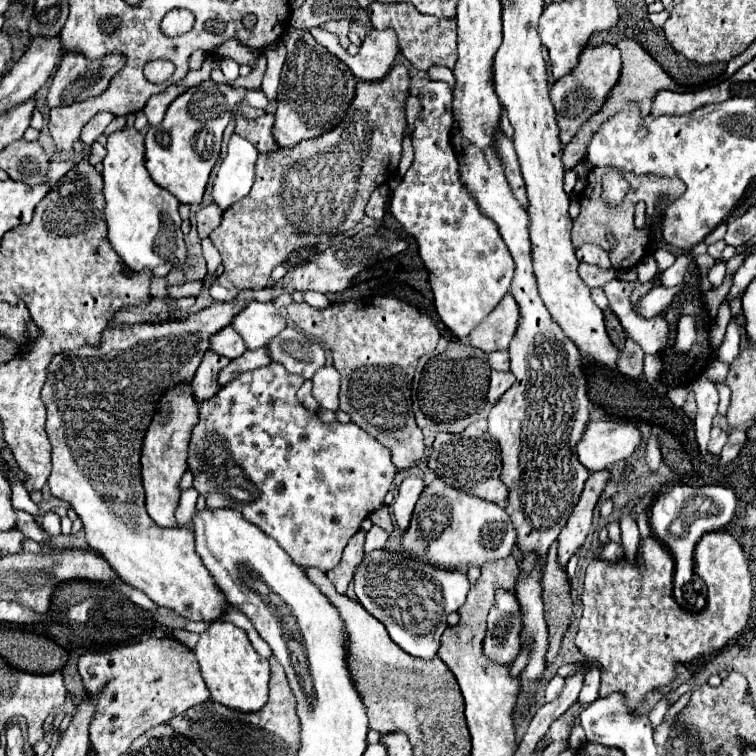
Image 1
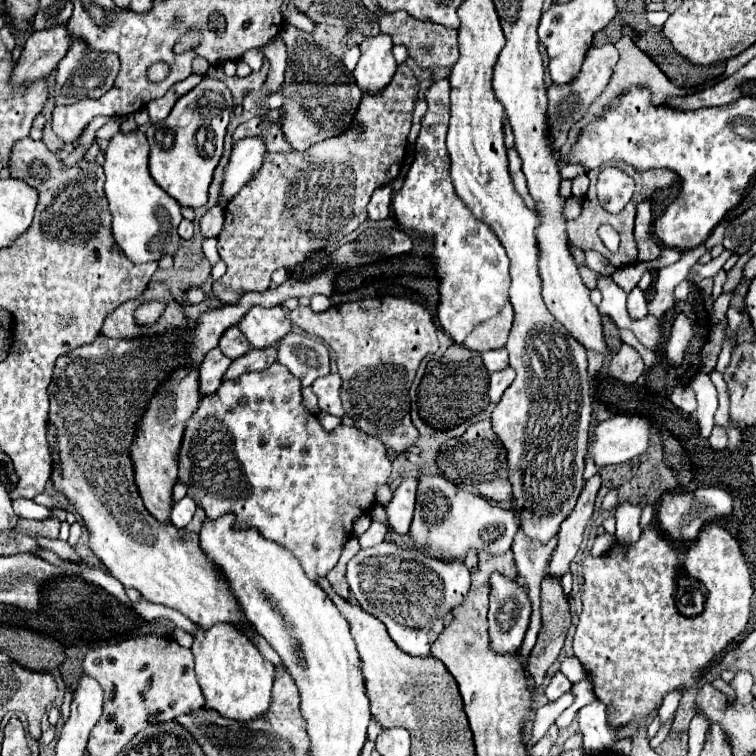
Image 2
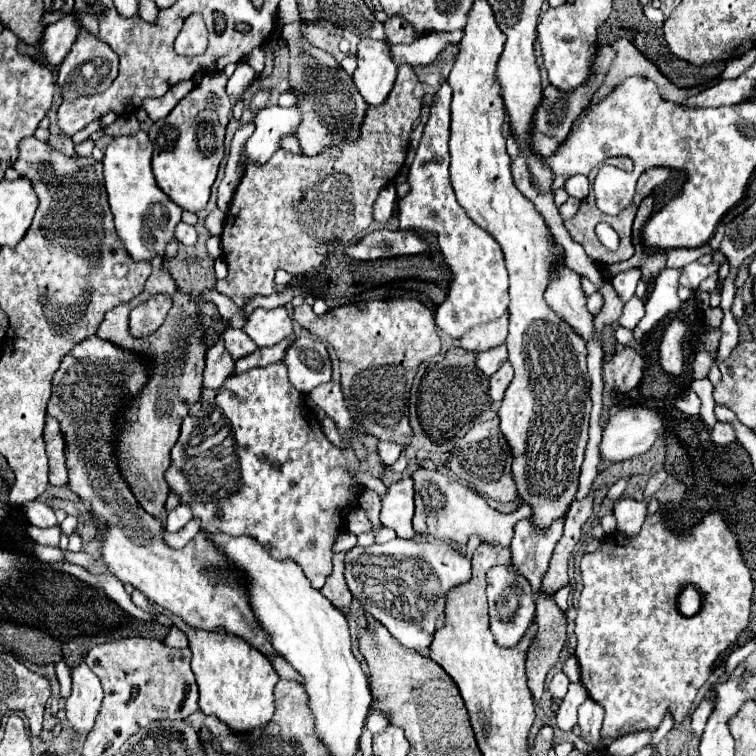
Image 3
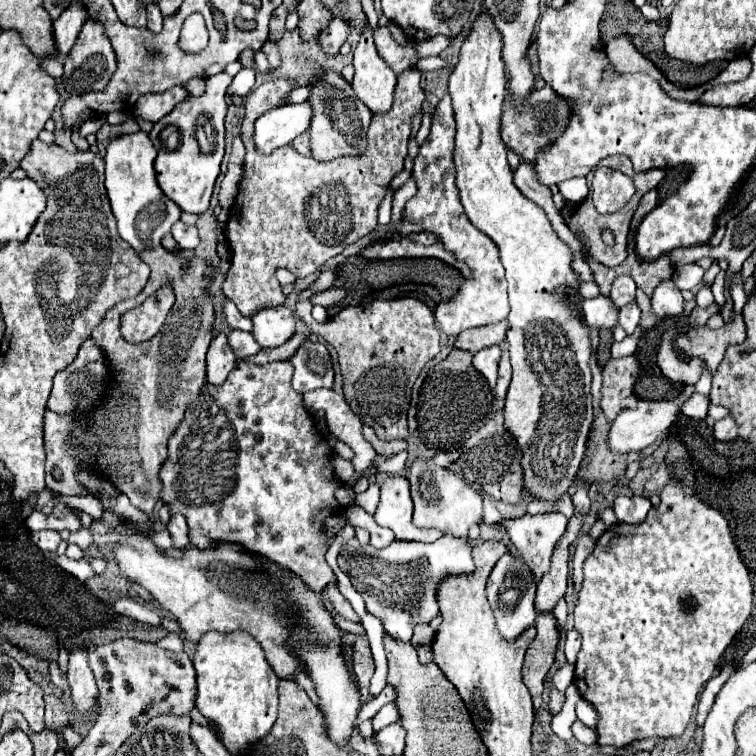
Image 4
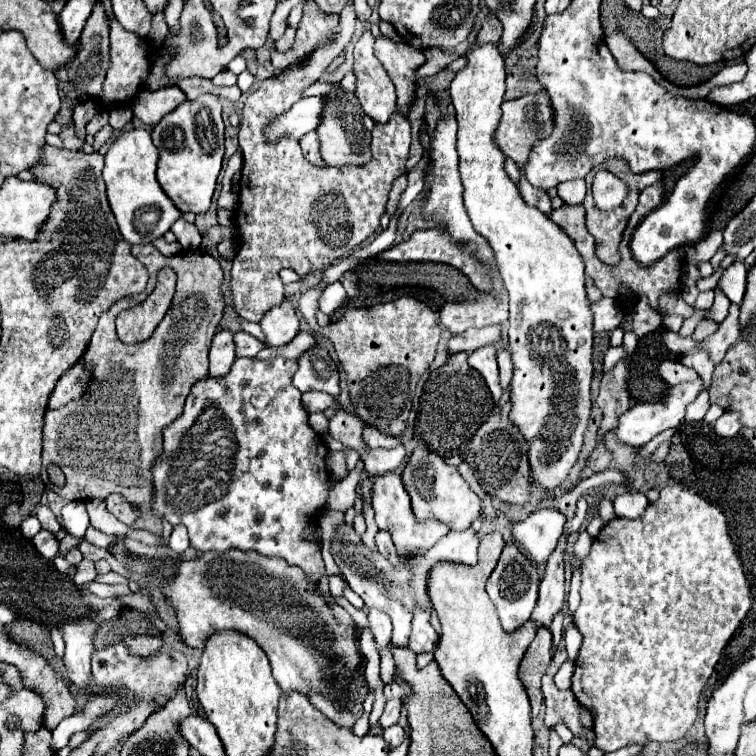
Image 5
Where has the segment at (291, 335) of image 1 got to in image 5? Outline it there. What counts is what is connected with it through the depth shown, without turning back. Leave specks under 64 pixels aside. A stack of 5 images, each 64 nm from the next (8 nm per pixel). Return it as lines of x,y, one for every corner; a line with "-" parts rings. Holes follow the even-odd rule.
322,346
312,348
298,360
298,370
292,378
292,384
300,392
310,392
310,390
320,390
328,392
330,396
338,398
340,396
340,374
336,364
332,362
328,350

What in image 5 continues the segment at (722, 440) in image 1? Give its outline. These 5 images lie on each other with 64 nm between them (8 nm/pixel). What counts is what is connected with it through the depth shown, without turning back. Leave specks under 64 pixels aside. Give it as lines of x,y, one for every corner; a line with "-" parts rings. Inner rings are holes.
724,412
714,424
714,432
722,438
732,438
738,434
738,430
740,430
740,414
738,412

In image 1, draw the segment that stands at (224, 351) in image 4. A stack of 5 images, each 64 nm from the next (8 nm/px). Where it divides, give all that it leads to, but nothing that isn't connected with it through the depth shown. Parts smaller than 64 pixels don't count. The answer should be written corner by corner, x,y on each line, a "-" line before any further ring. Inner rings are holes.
208,350
202,358
200,368
196,370
196,376
192,380
192,390
198,402
204,402
212,398
218,392
218,374
224,366
228,366
228,358
218,356
214,350

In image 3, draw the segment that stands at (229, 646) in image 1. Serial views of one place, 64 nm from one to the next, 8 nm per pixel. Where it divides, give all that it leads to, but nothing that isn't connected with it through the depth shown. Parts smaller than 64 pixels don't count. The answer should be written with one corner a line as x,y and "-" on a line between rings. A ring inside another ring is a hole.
184,628
184,632
190,640
192,670
200,688
200,712
218,716
232,732
246,734
264,728
274,714
274,686
278,682
278,674
270,660
234,634
192,632
190,628

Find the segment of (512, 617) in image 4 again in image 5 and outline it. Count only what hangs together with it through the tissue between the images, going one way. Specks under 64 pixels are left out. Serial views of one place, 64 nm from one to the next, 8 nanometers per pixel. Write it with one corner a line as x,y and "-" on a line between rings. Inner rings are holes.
508,542
500,554
498,566
494,568
494,572
486,584
490,600
494,602
498,614
500,614
502,626
508,632
514,632
522,622
530,620
530,614
538,600
538,584
540,584
540,574
536,570
536,566
516,548
514,542

